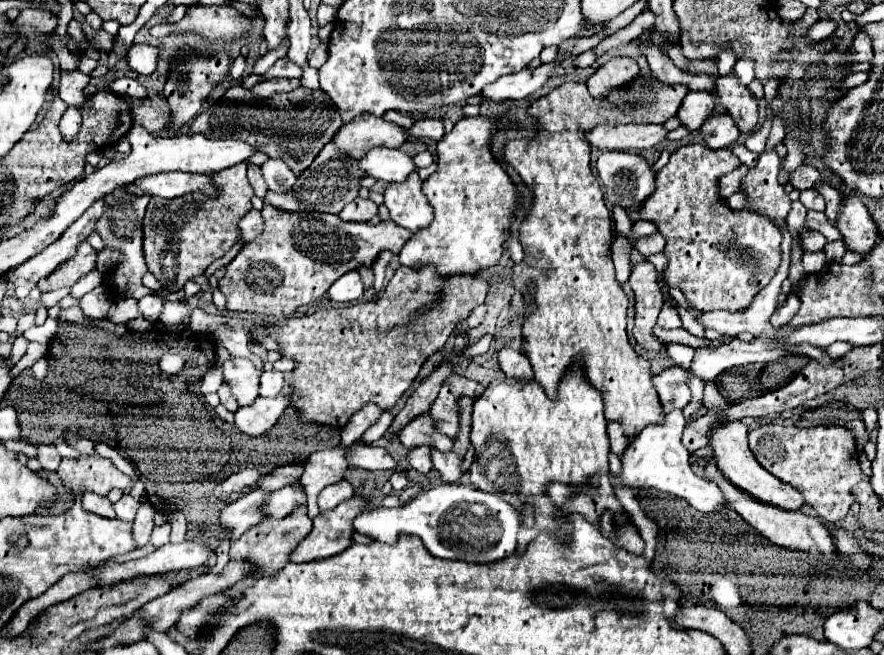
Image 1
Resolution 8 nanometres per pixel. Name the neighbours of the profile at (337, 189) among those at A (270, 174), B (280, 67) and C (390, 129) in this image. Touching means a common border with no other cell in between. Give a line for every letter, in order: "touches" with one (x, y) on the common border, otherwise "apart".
A: touches (285, 193)
B: apart
C: touches (344, 151)

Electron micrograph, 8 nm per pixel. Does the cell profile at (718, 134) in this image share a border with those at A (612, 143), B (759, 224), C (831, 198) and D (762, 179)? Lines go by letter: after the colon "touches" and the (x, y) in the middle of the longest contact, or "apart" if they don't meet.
A: apart
B: touches (716, 149)
C: apart
D: apart

